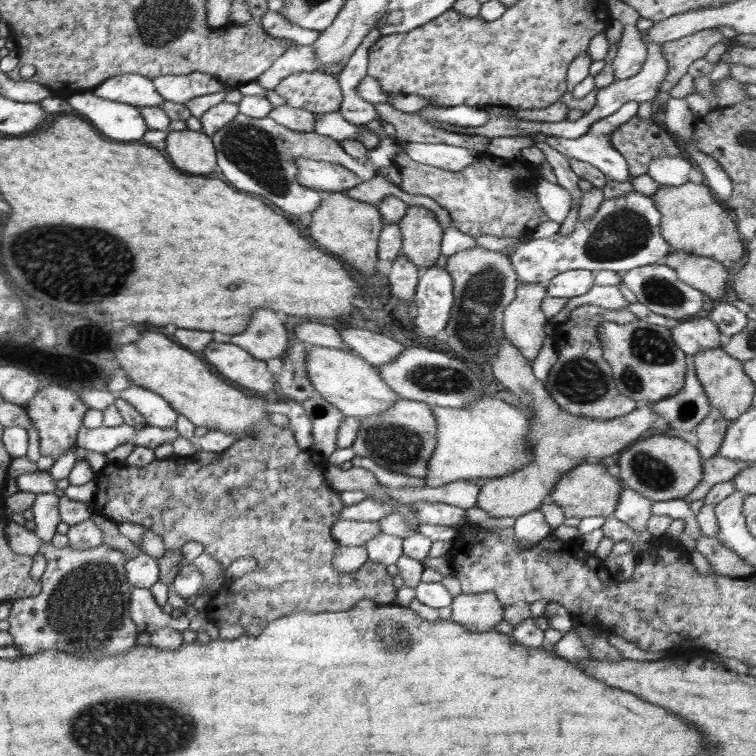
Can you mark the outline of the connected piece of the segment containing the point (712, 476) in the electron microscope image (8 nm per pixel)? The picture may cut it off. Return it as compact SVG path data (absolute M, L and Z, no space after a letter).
M718 454L709 459L704 459L702 480L698 482L698 486L688 496L684 496L682 499L690 504L694 500L703 499L715 484L734 480L736 474L750 466L750 462L728 460L728 458Z

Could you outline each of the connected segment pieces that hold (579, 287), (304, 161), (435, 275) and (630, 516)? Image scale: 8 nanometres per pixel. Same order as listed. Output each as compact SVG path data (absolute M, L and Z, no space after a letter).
M567 270L558 274L547 287L551 297L572 298L587 294L594 286L595 272L591 270Z
M300 157L294 160L294 165L298 173L298 183L322 193L345 191L362 182L356 173L333 162Z
M434 265L422 270L413 304L416 304L416 318L412 322L420 336L434 336L446 329L454 295L453 279L445 268Z
M622 487L614 516L629 528L641 532L647 529L652 514L652 501L631 488Z

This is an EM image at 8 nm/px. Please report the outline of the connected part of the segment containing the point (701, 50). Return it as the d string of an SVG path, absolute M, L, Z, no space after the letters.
M714 28L699 30L698 32L689 34L684 38L679 38L678 40L672 40L671 42L662 44L661 54L664 56L666 71L663 81L660 83L660 95L664 96L671 88L678 84L678 80L688 72L688 67L690 67L694 60L704 58L713 46L721 42L722 38L723 34L717 28Z

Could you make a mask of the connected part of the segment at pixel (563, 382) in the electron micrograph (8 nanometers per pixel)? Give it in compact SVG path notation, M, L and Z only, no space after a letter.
M584 304L572 310L570 320L553 324L551 337L557 350L556 363L549 370L544 384L550 397L558 406L574 416L602 418L618 418L636 410L636 401L618 392L614 385L611 366L602 356L602 348L598 338L598 328L602 322L629 324L638 318L626 306L613 307L607 310L593 304Z

